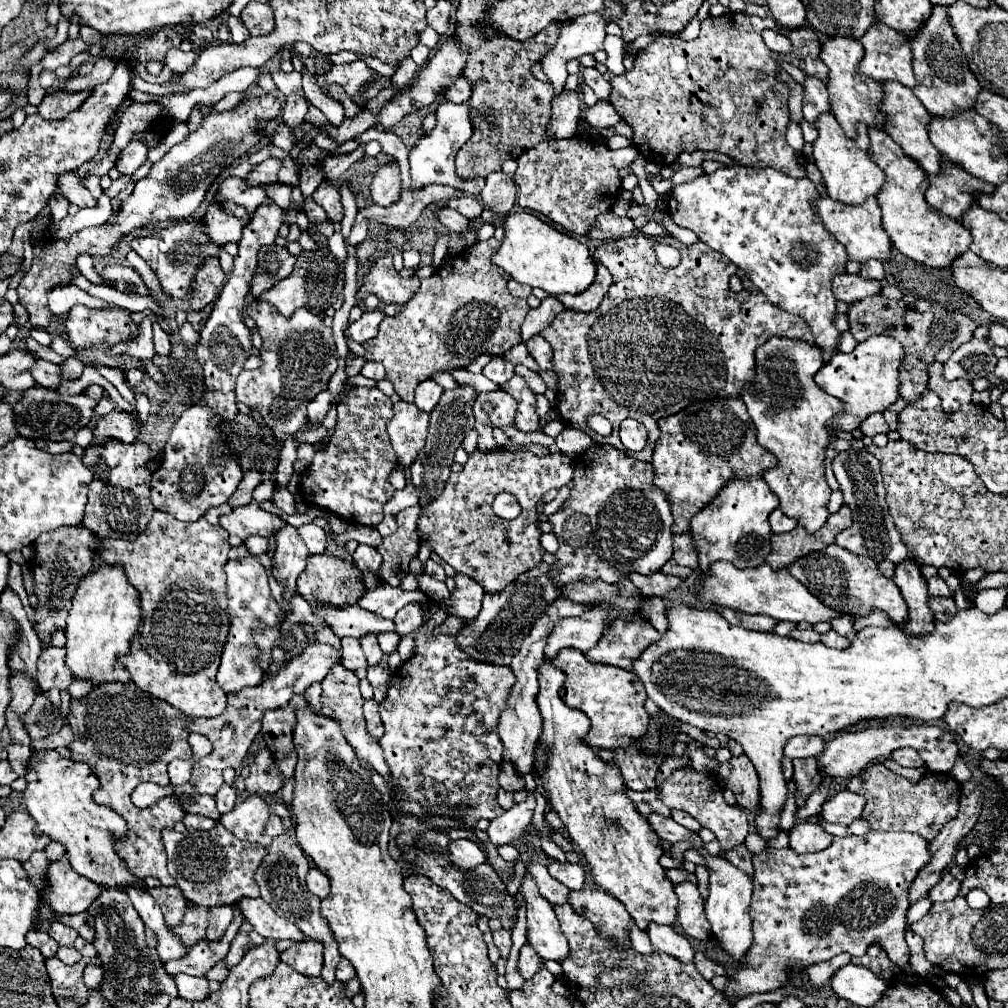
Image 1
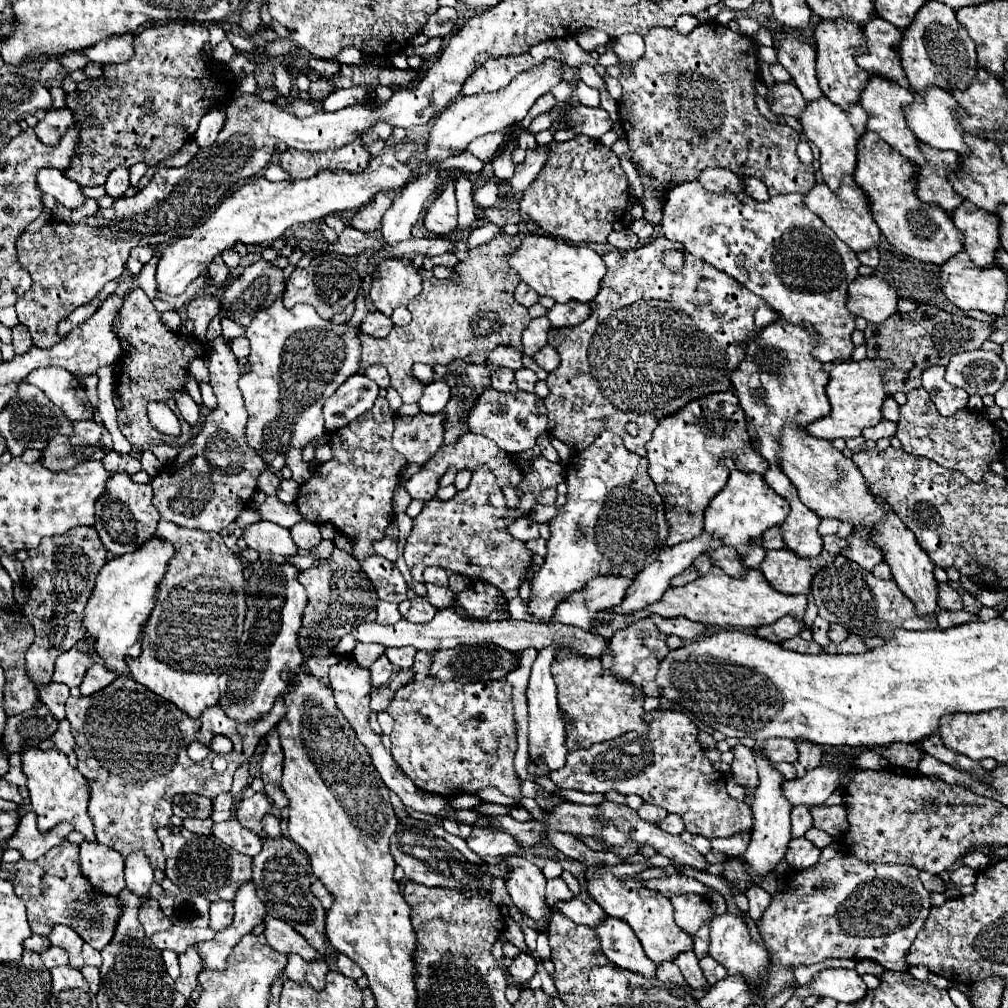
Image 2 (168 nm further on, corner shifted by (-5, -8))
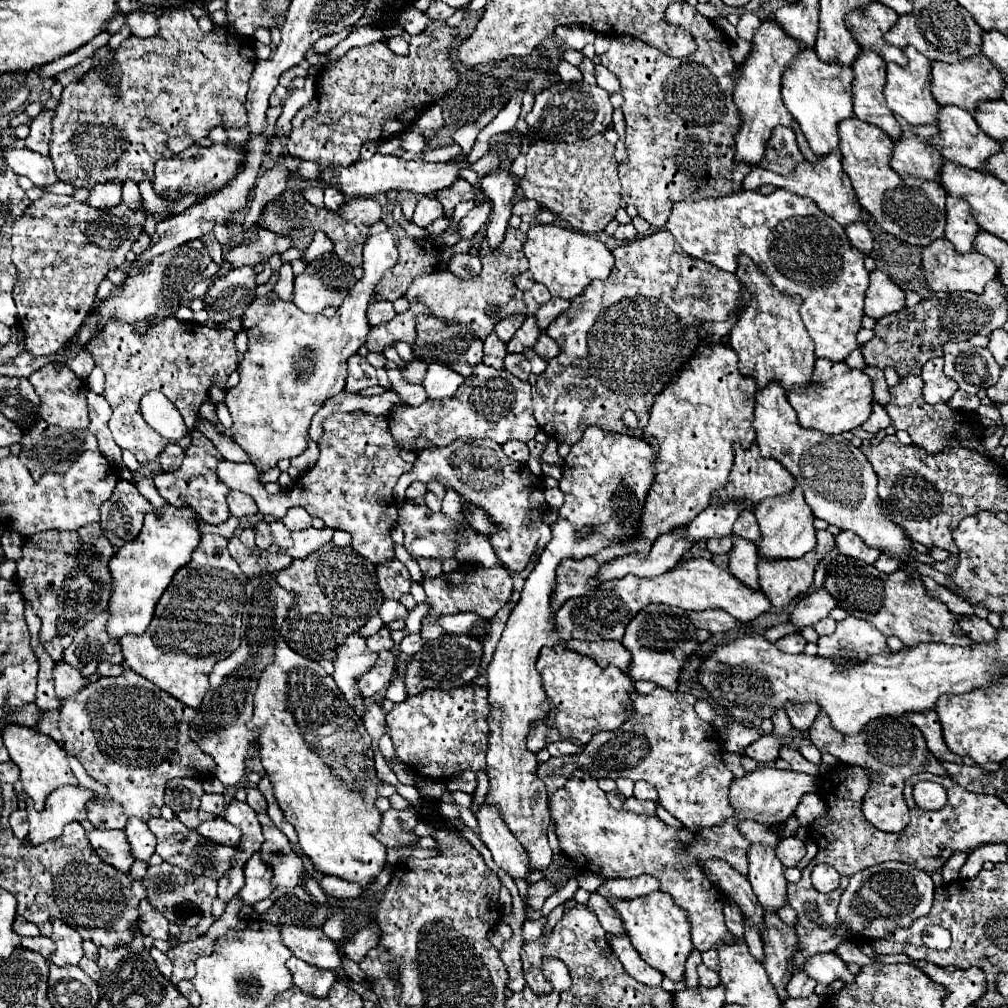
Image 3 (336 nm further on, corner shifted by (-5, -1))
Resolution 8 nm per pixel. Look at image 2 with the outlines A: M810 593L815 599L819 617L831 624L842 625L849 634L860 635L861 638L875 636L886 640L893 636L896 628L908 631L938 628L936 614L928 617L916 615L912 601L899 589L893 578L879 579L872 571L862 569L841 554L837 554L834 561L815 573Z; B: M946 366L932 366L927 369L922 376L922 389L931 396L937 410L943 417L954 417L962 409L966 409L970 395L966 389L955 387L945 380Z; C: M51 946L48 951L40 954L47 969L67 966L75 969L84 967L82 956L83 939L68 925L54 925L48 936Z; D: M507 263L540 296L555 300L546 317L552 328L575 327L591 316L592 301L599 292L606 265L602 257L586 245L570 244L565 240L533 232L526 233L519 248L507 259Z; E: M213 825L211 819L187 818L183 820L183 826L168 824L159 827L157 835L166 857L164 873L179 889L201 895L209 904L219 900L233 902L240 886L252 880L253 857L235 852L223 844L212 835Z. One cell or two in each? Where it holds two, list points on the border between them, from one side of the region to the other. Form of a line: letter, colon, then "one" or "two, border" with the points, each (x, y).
A: one
B: one
C: two, border (51, 946), (55, 945), (62, 948), (67, 953), (69, 964)
D: two, border (555, 302), (567, 302), (572, 299), (591, 302)
E: two, border (181, 826), (196, 834), (211, 834)

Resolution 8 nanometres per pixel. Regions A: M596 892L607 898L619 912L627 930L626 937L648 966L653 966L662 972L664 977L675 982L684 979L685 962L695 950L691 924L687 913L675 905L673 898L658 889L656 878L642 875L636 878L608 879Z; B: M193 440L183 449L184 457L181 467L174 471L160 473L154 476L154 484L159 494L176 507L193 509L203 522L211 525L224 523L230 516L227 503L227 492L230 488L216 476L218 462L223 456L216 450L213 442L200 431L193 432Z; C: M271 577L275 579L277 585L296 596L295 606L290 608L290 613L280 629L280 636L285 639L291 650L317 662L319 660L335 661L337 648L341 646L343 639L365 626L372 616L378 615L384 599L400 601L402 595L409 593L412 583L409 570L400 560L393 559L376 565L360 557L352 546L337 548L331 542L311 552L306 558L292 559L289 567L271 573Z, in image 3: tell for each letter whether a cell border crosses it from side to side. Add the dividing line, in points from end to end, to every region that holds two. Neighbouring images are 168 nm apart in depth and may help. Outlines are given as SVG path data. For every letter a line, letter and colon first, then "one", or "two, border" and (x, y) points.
A: two, border (658, 889), (632, 899), (607, 898)
B: one
C: two, border (376, 565), (376, 578), (384, 598)

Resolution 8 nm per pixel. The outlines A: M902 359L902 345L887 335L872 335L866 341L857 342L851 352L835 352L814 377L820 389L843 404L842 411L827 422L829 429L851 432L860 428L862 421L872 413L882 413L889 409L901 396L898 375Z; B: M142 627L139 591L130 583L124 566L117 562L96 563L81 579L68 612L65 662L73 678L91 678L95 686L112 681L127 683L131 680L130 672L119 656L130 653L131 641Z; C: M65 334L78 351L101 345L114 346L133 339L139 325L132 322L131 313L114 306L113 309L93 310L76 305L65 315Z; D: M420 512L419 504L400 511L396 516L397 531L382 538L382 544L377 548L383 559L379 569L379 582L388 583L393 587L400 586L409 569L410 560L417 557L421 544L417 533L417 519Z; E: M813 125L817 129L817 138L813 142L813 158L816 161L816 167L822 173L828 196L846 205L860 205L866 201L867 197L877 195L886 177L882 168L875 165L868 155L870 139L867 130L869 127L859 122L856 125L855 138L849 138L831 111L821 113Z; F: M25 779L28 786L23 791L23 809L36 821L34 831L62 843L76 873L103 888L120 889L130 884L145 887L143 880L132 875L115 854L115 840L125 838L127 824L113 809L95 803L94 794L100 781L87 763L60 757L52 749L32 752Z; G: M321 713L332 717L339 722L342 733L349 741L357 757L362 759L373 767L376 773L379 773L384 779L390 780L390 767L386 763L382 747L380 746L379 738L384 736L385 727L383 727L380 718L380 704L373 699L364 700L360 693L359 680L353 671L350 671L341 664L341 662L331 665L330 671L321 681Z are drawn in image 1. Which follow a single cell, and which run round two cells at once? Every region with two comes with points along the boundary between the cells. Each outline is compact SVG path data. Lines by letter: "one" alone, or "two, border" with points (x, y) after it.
A: one
B: one
C: one
D: one
E: one
F: one
G: two, border (365, 700), (362, 711), (366, 729), (378, 738)

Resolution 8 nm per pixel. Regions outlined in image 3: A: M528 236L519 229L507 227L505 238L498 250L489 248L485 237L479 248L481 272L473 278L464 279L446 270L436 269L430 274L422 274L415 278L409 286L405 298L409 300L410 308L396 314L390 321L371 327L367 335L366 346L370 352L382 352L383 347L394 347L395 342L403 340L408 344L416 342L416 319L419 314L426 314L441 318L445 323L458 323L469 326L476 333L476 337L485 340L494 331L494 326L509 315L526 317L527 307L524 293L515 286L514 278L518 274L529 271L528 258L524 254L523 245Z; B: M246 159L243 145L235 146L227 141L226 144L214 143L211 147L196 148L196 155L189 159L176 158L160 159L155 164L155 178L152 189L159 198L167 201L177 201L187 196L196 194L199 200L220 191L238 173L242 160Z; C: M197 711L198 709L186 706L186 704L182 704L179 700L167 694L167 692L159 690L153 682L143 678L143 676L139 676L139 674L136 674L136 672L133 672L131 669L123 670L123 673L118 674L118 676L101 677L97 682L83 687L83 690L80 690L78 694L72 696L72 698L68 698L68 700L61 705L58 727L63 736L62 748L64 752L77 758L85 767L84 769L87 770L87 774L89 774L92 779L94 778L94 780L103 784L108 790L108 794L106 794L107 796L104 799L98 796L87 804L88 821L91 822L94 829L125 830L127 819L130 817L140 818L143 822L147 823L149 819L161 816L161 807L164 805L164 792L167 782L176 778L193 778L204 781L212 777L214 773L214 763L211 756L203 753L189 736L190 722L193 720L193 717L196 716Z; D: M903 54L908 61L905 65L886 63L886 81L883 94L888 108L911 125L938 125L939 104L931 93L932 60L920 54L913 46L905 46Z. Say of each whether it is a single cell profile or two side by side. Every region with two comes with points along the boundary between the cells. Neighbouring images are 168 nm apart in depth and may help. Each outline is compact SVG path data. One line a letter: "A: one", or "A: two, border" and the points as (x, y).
A: one
B: one
C: one
D: one

